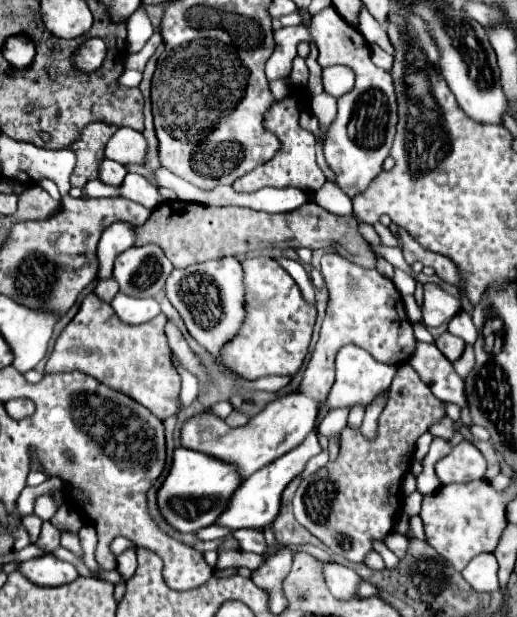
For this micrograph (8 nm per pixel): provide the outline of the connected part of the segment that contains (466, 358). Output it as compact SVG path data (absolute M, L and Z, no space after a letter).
M467 347L465 353L461 355L461 359L455 363L455 371L459 373L459 377L467 377L473 369L473 363L475 363L475 357L473 357L473 347Z

